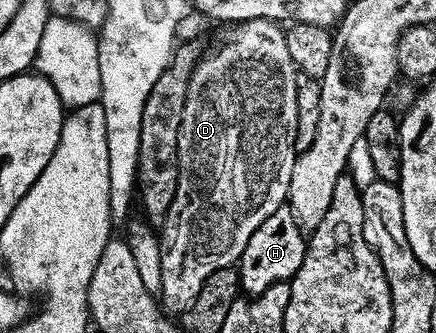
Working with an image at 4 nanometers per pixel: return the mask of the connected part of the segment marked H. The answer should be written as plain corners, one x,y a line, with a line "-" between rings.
283,205
278,211
271,213
271,217
267,217
267,221
263,221
263,225
259,225
259,229
255,229
255,233
251,233
251,241
247,241
247,245
241,254
239,270
242,292
249,297
261,295
271,285
292,280
293,274
299,269
299,265
303,265
306,246
306,232
302,231
300,223
293,216
293,212
289,210
288,206

